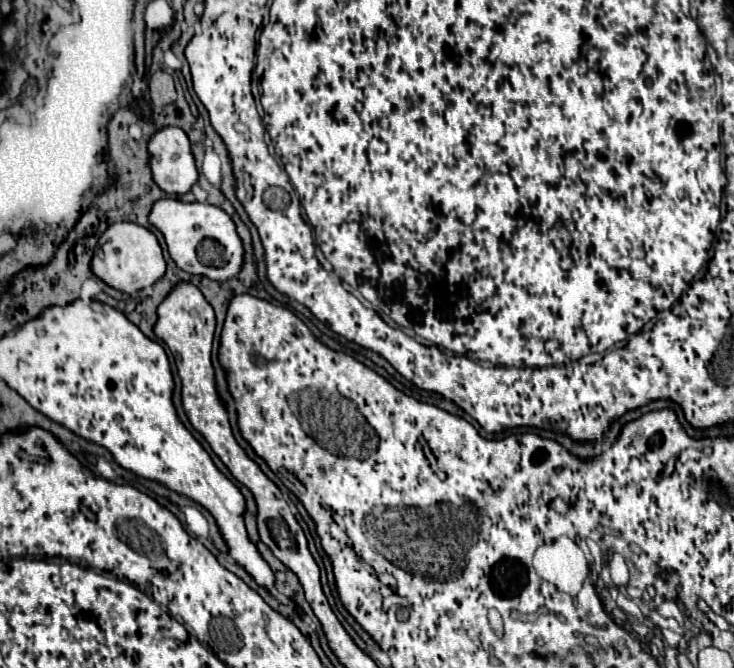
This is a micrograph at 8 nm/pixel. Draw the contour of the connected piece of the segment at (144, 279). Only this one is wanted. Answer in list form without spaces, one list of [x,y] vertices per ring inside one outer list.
[[[122,221],[122,223],[110,225],[106,233],[100,237],[92,259],[92,271],[110,287],[124,293],[136,293],[144,287],[158,283],[164,277],[166,261],[162,255],[162,247],[152,231],[136,223]]]

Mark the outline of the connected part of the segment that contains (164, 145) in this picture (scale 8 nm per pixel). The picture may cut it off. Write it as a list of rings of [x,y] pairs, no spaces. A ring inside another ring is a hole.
[[[164,127],[150,143],[152,177],[156,185],[170,195],[186,195],[198,183],[198,169],[190,149],[188,135],[180,127]]]

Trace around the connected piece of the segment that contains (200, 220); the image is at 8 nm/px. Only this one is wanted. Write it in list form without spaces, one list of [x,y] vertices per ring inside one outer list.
[[[164,199],[152,207],[152,225],[156,225],[166,239],[168,251],[176,265],[190,275],[208,277],[212,281],[228,281],[236,277],[244,265],[242,239],[236,233],[236,225],[228,213],[220,207],[204,203],[184,203],[178,199]]]

